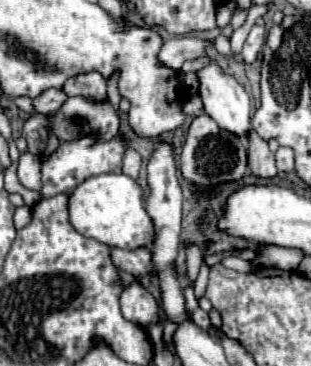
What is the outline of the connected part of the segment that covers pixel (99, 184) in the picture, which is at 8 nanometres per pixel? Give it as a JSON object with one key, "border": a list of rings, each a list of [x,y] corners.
{"border":[[[99,174],[81,182],[69,194],[69,220],[73,228],[87,236],[95,238],[101,244],[115,248],[141,248],[151,246],[153,242],[153,222],[145,212],[141,188],[127,174]]]}

